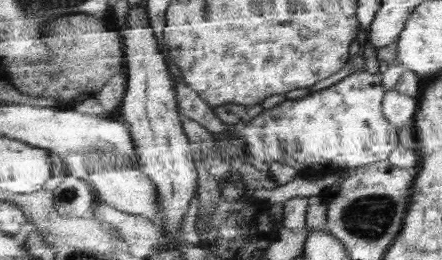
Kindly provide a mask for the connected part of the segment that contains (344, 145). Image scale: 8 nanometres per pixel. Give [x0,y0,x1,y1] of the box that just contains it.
[211,71,400,174]

